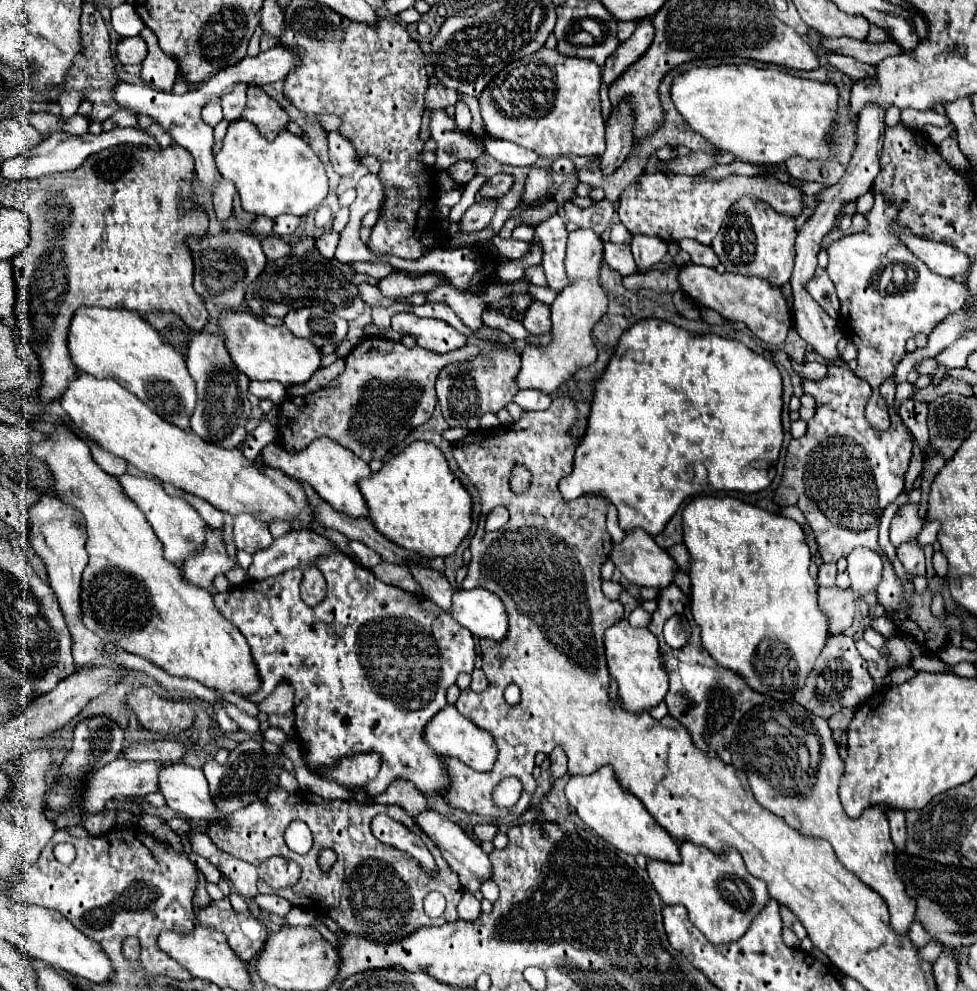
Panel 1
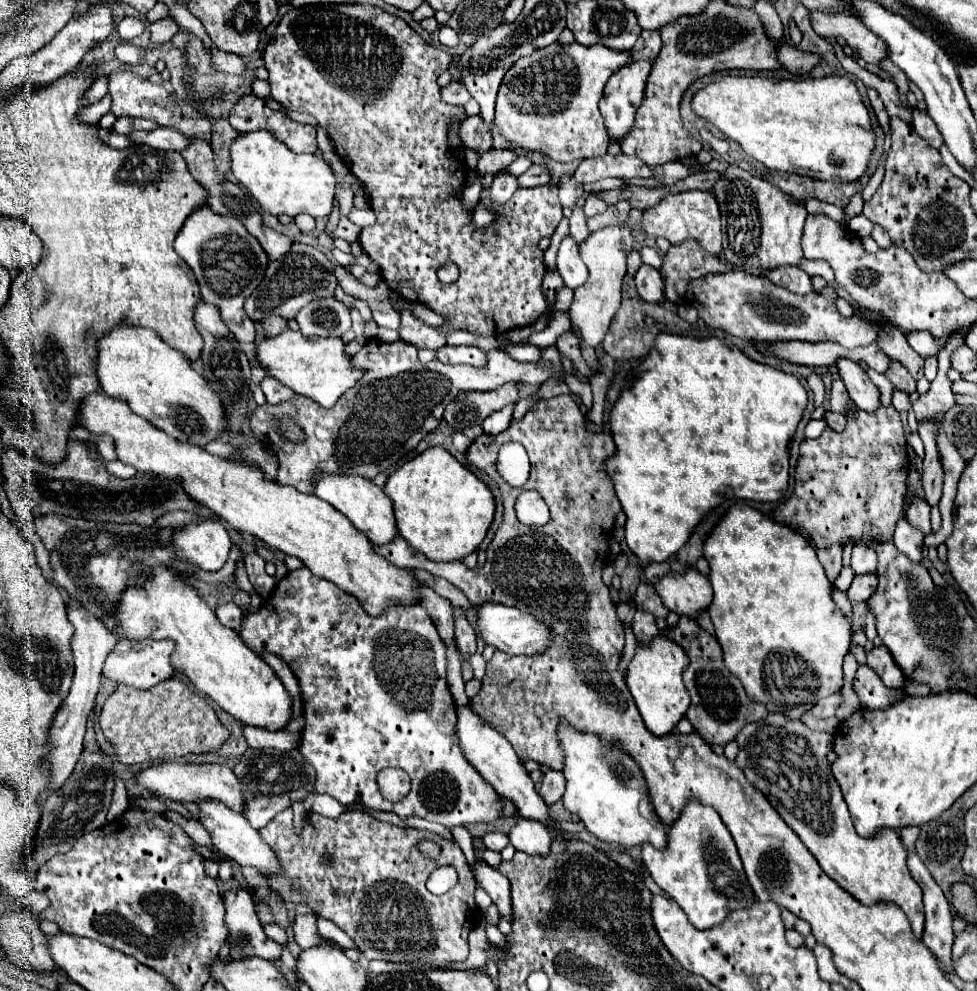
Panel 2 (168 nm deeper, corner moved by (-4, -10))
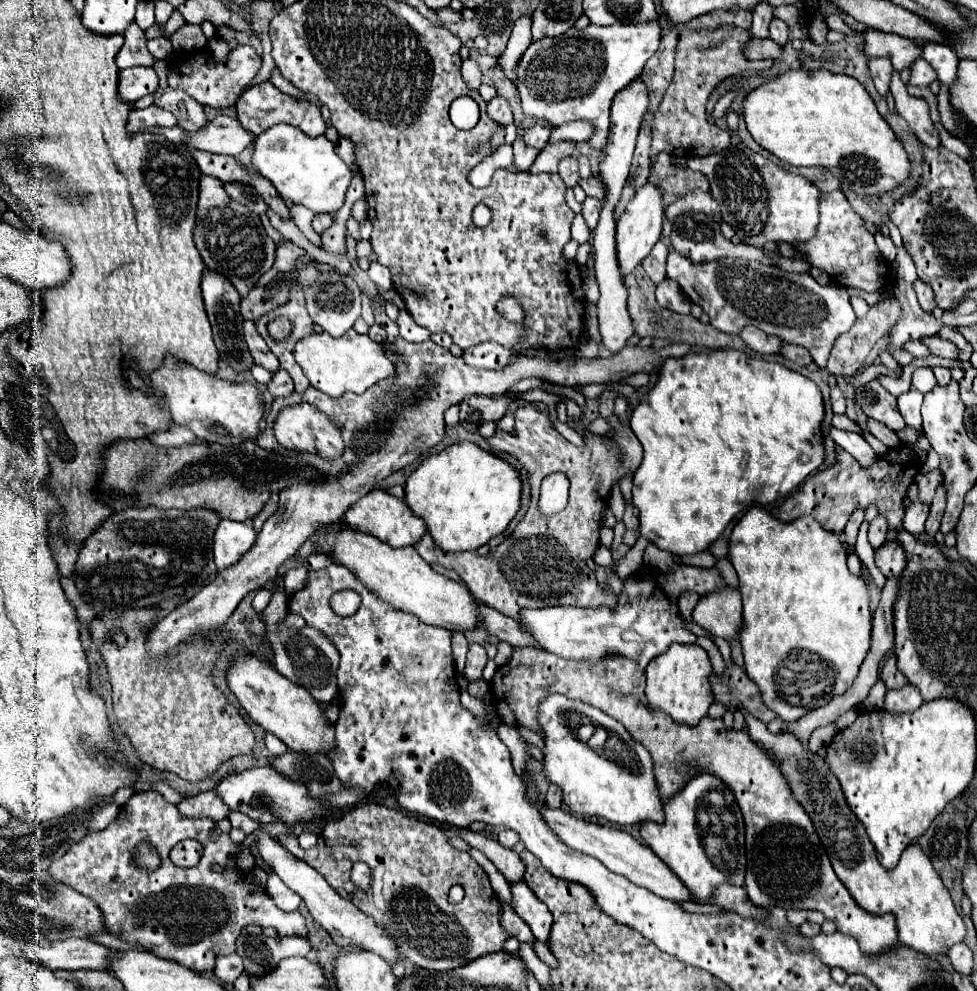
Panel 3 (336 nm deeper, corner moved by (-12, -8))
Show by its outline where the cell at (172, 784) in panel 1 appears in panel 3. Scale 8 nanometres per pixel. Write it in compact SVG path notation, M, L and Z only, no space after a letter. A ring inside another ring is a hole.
M258 831L254 835L254 847L256 847L256 853L258 853L258 861L262 861L262 867L274 871L294 893L298 893L302 897L302 901L306 903L314 921L318 925L322 925L340 947L354 945L354 947L378 953L386 961L396 961L398 959L396 945L388 939L384 929L376 927L370 917L366 917L362 911L358 911L350 901L342 899L316 869L312 869L308 863L294 857L288 849L284 849L280 845L280 841L276 841L276 837L272 837L266 831Z

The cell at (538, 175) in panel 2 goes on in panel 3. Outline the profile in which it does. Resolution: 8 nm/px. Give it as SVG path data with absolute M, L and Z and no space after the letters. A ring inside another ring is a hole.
M560 141L556 145L550 145L546 149L542 149L534 161L534 165L530 167L530 173L558 173L558 163L574 153L574 143L572 141Z

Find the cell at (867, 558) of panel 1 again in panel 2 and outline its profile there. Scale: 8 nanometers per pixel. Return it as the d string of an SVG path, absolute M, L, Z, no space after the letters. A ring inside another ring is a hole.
M856 543L854 549L852 549L852 569L856 573L868 573L868 571L876 571L876 553L874 549L862 545L862 543Z

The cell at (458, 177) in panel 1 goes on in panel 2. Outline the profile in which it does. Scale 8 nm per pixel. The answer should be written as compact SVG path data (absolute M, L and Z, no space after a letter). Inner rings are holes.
M492 149L492 151L486 151L486 153L482 153L482 157L478 161L478 173L496 175L498 171L506 169L514 159L516 159L514 149Z

